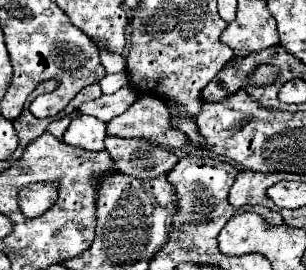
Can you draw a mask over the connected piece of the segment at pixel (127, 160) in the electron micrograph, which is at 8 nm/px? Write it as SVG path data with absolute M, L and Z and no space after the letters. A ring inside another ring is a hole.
M106 136L104 146L118 172L140 180L168 174L178 162L178 156L172 150L140 138Z

